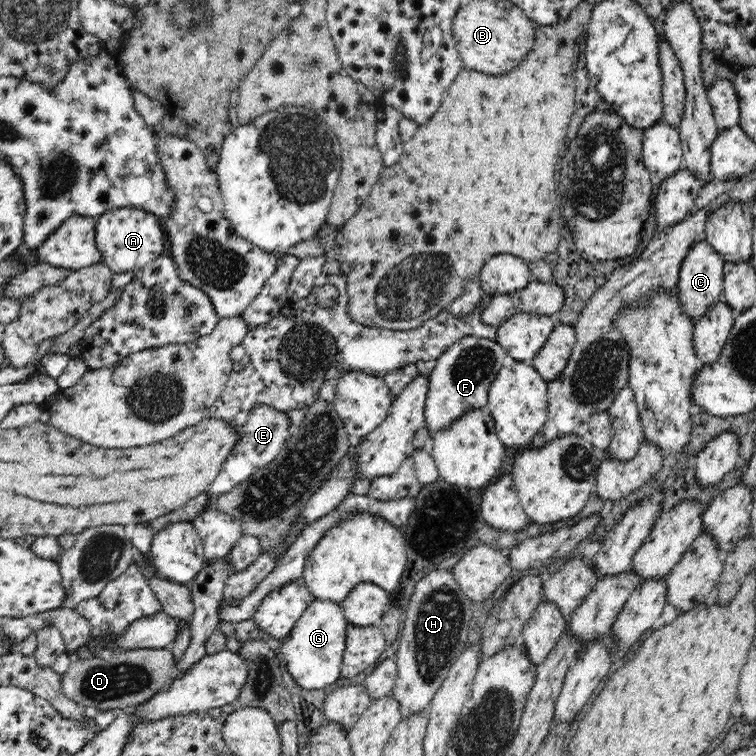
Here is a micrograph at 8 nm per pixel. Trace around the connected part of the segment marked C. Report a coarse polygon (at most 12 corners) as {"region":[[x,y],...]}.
{"region":[[694,244],[676,286],[692,325],[724,301],[724,259]]}

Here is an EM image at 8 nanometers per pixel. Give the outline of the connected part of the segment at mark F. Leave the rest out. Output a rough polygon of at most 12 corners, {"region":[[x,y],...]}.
{"region":[[467,336],[434,362],[428,434],[486,408],[510,361],[492,339]]}

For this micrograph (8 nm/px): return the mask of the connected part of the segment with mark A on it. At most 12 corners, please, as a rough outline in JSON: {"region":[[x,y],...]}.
{"region":[[120,207],[96,218],[96,245],[114,273],[165,255],[162,219]]}

